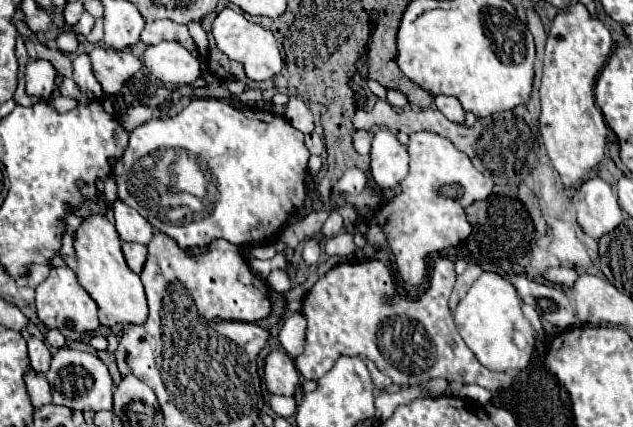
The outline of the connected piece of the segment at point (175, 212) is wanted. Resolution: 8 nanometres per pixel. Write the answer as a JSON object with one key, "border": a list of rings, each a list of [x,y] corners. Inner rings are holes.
{"border":[[[214,97],[192,99],[190,105],[176,117],[150,119],[130,133],[128,147],[122,155],[122,173],[118,175],[118,197],[126,205],[134,207],[142,217],[146,217],[154,225],[154,229],[170,235],[182,249],[204,247],[208,245],[208,241],[218,237],[234,245],[248,245],[256,241],[260,243],[264,241],[264,237],[258,237],[258,225],[284,225],[288,215],[296,207],[302,207],[302,201],[306,197],[304,179],[308,171],[308,157],[310,151],[304,145],[304,135],[294,129],[284,117],[268,111],[240,111]],[[172,151],[184,151],[186,155],[194,157],[202,165],[206,179],[212,183],[212,187],[206,187],[208,191],[202,199],[204,209],[198,213],[190,211],[190,207],[186,205],[172,207],[162,203],[162,191],[174,183],[170,165],[174,163],[176,155],[172,155]]]}

